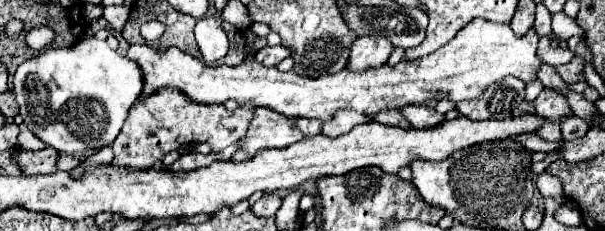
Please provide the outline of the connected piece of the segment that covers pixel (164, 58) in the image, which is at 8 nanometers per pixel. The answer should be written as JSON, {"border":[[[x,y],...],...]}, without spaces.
{"border":[[[484,20],[470,22],[460,30],[448,44],[440,46],[436,52],[416,58],[402,60],[396,66],[380,66],[368,70],[342,70],[336,74],[324,74],[318,78],[298,76],[294,70],[280,72],[276,66],[262,66],[256,60],[244,60],[240,66],[204,66],[200,60],[184,54],[178,48],[156,50],[146,44],[134,44],[128,50],[128,58],[138,62],[144,70],[144,96],[160,90],[164,86],[176,86],[194,102],[204,104],[224,104],[226,100],[236,100],[238,104],[256,102],[256,106],[272,108],[288,118],[318,118],[322,122],[330,120],[336,110],[352,108],[360,114],[376,116],[380,110],[402,108],[408,104],[430,104],[436,100],[472,100],[484,94],[484,90],[504,80],[506,76],[516,76],[524,82],[536,80],[536,70],[540,60],[536,56],[538,36],[530,30],[528,36],[518,38],[512,34],[508,24],[492,24]]]}

